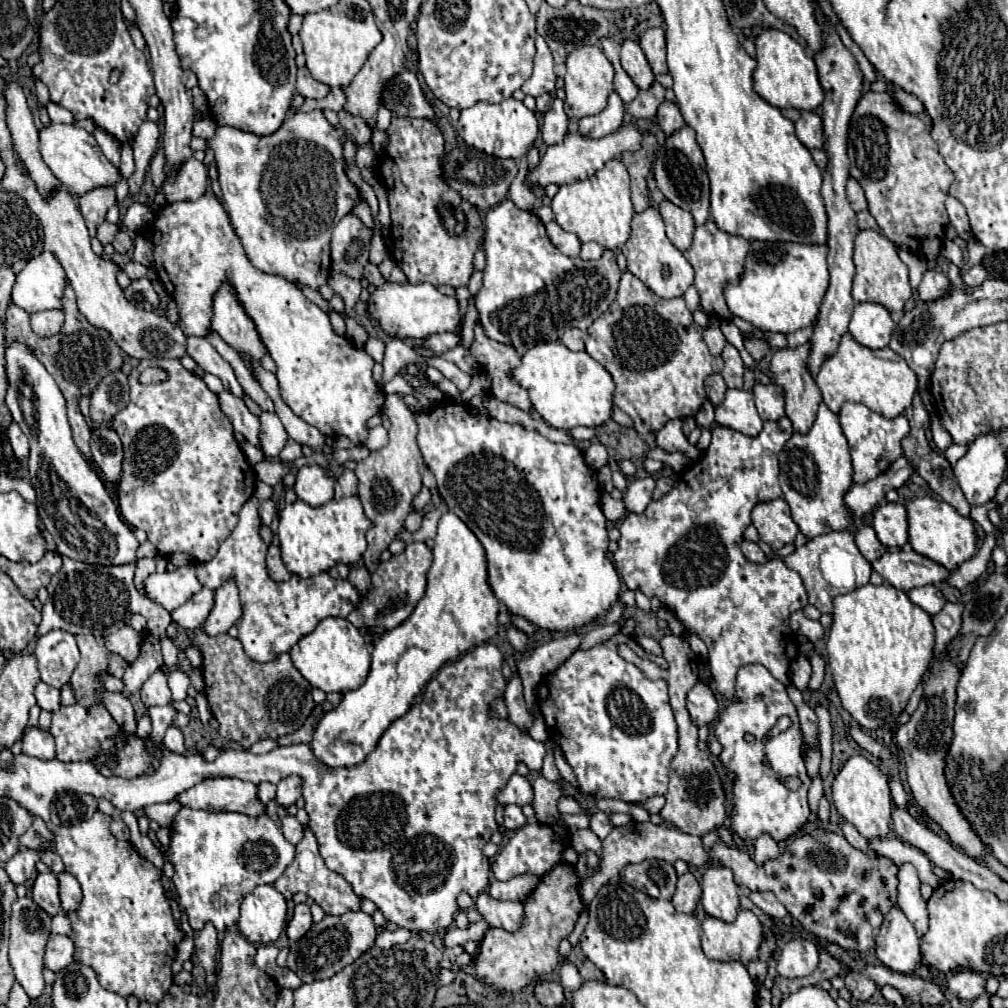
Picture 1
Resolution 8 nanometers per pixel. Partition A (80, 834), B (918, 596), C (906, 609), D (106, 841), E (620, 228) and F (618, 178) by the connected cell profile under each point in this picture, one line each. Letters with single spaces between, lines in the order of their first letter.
A D
B
C
E F

